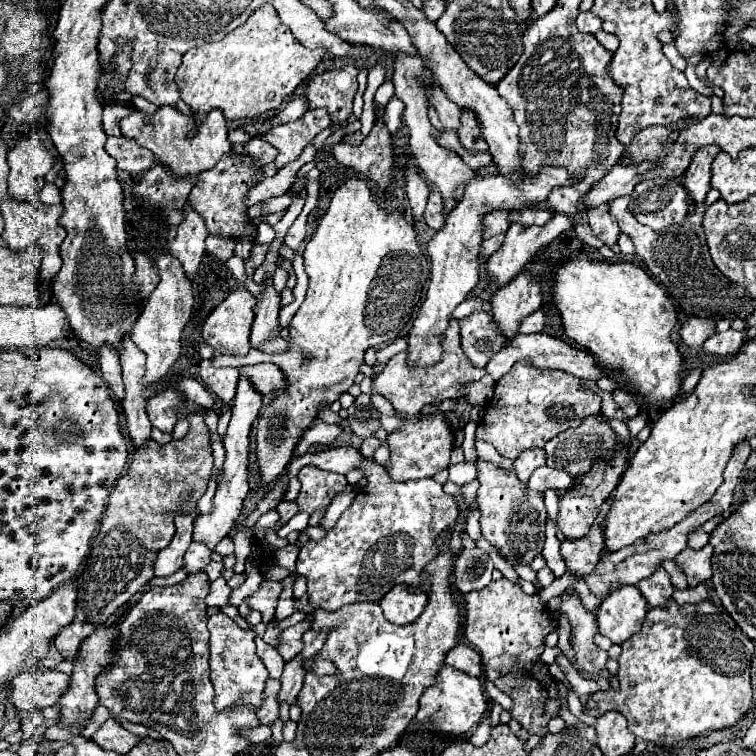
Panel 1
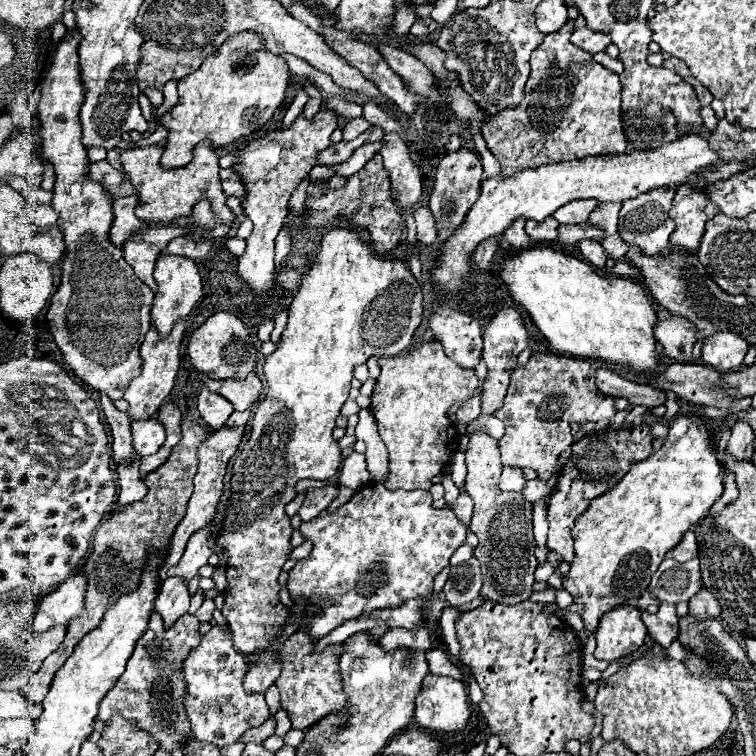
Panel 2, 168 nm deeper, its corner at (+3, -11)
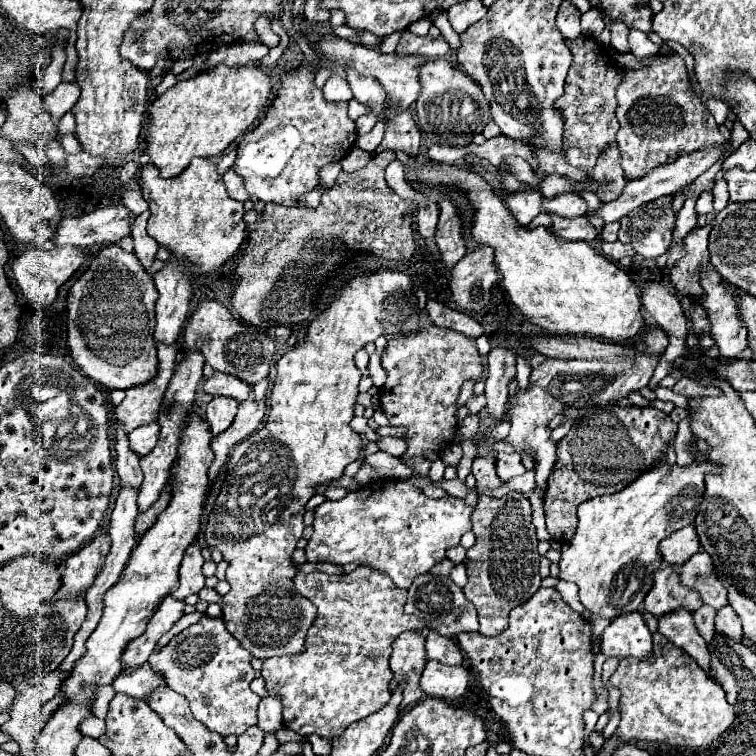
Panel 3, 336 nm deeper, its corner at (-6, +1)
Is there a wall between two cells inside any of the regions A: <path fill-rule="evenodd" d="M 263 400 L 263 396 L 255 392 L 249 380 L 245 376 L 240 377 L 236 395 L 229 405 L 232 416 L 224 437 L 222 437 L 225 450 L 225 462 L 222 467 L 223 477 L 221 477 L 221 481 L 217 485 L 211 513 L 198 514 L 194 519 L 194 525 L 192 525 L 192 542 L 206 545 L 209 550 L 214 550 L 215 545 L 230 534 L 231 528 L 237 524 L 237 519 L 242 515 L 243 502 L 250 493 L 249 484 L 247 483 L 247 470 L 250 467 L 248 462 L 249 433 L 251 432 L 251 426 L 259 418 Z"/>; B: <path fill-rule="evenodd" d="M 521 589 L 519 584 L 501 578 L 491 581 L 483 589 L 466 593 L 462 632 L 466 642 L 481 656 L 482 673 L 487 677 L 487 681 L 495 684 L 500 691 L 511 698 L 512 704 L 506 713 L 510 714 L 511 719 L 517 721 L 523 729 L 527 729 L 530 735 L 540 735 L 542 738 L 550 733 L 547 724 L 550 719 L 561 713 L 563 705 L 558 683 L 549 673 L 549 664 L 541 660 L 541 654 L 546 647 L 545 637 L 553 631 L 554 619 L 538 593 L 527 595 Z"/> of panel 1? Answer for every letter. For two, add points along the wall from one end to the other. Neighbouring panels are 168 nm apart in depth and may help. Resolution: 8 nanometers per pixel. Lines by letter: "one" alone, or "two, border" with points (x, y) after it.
A: one
B: one

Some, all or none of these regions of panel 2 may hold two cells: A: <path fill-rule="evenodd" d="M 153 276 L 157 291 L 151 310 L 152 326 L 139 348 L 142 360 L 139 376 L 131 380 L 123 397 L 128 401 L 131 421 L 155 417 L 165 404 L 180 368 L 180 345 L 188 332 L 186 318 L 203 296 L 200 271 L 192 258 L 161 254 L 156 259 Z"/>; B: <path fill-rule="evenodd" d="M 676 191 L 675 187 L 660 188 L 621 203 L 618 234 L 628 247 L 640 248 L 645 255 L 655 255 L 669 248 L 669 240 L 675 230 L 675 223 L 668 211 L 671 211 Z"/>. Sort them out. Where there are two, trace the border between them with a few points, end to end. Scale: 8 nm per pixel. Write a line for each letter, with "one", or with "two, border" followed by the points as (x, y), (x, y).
A: two, border (185, 318), (179, 318), (163, 337), (152, 325)
B: one

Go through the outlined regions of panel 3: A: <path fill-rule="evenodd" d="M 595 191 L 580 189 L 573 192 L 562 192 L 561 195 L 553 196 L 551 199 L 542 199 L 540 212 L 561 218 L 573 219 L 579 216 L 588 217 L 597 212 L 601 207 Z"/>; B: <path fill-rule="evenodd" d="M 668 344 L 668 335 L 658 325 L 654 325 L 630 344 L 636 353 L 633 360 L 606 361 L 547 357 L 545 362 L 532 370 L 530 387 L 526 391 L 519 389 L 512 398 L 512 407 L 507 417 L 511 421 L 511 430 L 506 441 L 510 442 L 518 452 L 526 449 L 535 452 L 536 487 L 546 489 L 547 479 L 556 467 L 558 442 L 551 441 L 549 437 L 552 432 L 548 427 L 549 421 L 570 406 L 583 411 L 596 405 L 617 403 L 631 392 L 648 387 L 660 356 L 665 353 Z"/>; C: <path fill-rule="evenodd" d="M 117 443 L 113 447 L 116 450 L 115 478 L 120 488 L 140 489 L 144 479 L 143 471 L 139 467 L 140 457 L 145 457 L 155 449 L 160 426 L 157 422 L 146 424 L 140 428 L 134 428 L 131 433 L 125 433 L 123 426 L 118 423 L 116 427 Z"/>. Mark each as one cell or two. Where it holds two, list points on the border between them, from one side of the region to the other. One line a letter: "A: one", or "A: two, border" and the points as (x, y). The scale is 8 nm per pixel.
A: two, border (576, 191), (586, 204), (584, 214)
B: one
C: two, border (128, 433), (128, 446), (139, 457)

